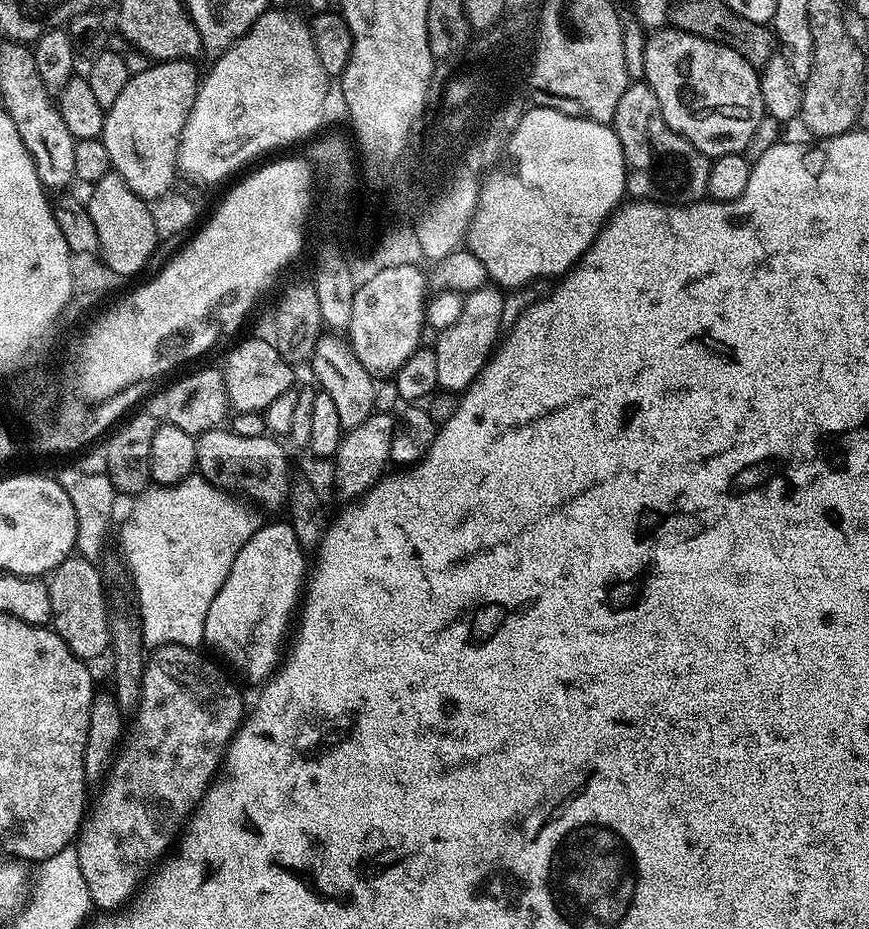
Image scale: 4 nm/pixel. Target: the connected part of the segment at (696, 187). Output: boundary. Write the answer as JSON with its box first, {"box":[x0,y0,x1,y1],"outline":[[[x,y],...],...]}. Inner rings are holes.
{"box":[610,83,712,206],"outline":[[[629,83],[622,98],[618,98],[618,110],[614,110],[610,126],[618,134],[618,142],[622,146],[624,166],[628,169],[626,192],[629,197],[687,206],[698,204],[708,196],[712,160],[682,138],[682,134],[666,126],[662,106],[658,106],[658,98],[648,84]]]}

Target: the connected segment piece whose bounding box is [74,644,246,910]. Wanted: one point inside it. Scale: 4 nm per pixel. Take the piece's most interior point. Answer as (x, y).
(189, 710)

